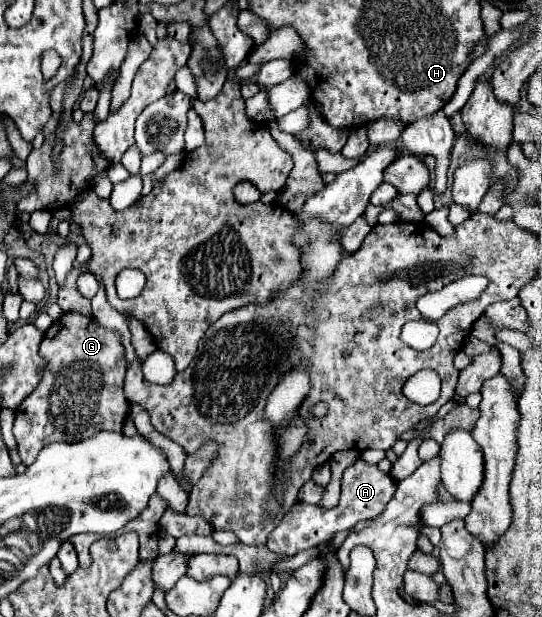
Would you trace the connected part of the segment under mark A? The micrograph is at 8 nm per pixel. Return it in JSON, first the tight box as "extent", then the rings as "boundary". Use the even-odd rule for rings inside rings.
{"extent":[267,458,395,556],"boundary":[[[361,458],[357,462],[353,462],[341,478],[341,498],[339,504],[335,508],[323,508],[319,504],[305,504],[305,502],[295,502],[293,508],[289,510],[289,514],[281,520],[281,524],[269,534],[267,538],[267,548],[279,556],[295,556],[303,550],[315,548],[319,542],[331,540],[337,532],[341,530],[349,530],[351,526],[355,526],[361,520],[367,518],[375,518],[383,512],[383,508],[389,504],[389,500],[395,494],[395,480],[391,478],[391,474],[381,472],[375,464],[367,464]]]}

